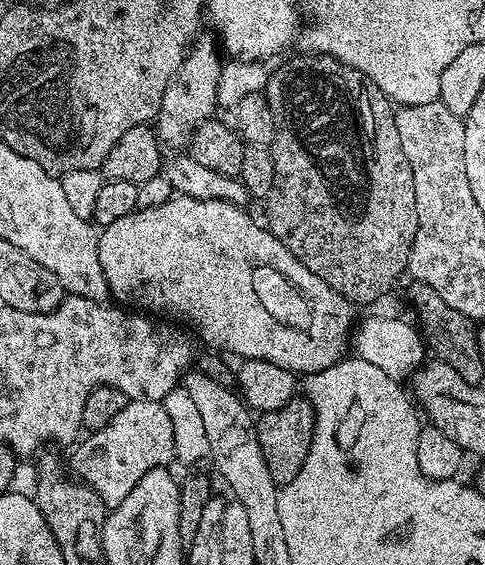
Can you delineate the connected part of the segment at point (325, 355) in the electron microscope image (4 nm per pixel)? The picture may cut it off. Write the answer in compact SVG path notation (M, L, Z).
M174 196L159 207L137 209L129 216L121 216L121 220L113 220L113 224L102 227L99 234L101 272L105 272L110 297L124 307L134 308L136 311L146 312L148 315L158 316L160 319L170 320L175 324L182 324L188 331L195 330L194 337L196 339L199 337L207 345L204 347L215 352L222 352L227 356L236 354L236 359L239 360L248 358L265 360L269 364L277 364L277 368L285 368L296 376L316 374L337 364L348 353L349 343L353 338L353 323L356 318L354 312L351 311L354 310L352 302L333 288L329 288L329 284L325 284L321 276L313 276L313 272L309 272L309 268L305 268L305 264L301 264L301 260L297 260L297 256L293 256L293 252L289 252L289 248L285 248L285 244L281 244L281 240L277 240L277 236L273 236L266 225L259 223L258 226L246 214L247 212L244 207L234 206L231 202L224 202L221 198Z

